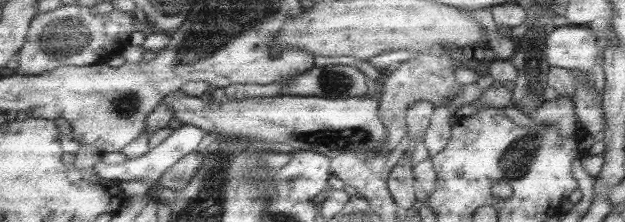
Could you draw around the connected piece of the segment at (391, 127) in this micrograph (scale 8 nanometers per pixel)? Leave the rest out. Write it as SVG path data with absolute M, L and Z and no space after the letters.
M423 52L423 54L417 54L415 58L409 58L407 62L399 64L397 68L391 68L385 74L387 80L381 80L381 82L385 82L383 84L385 90L383 90L383 96L381 96L379 112L381 112L381 118L387 126L387 144L379 152L381 160L385 160L397 148L397 144L401 144L401 140L409 134L407 114L409 114L411 106L415 106L417 102L433 102L437 108L449 106L453 96L463 86L457 80L457 70L459 70L459 64L455 64L453 58L447 58L445 54L437 56L437 54L431 54L431 52Z

